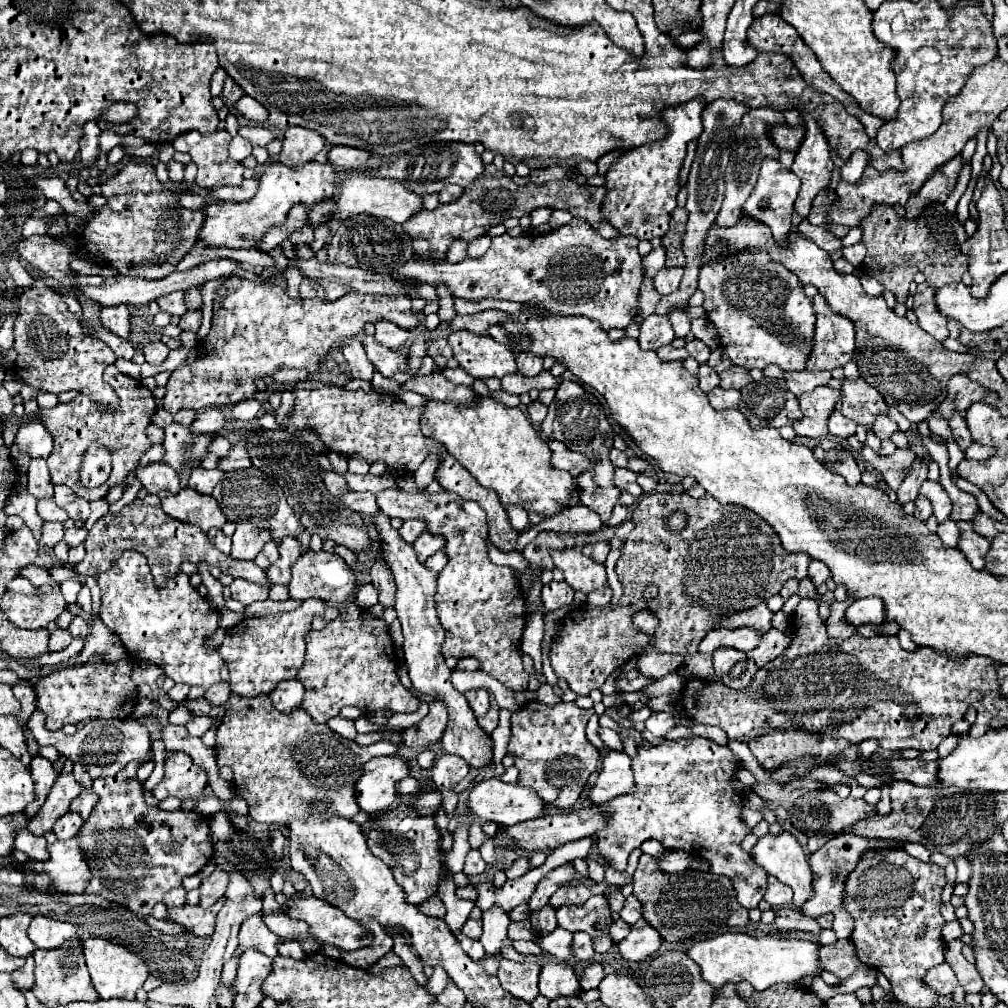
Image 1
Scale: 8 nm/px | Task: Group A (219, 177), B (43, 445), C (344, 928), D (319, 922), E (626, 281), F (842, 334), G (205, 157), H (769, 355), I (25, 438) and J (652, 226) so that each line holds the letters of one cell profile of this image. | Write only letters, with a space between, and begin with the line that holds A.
A G
B I
C D
E
F
H
J

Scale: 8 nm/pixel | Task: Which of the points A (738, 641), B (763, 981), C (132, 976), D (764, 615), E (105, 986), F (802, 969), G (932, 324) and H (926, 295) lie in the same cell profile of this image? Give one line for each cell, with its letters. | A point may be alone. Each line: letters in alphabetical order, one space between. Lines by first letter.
A
B F
C E
D
G H

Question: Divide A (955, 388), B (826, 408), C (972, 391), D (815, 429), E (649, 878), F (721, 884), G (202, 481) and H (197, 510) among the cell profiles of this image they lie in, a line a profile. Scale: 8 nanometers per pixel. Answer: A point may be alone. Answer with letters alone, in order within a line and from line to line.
A C
B D
E F
G
H

